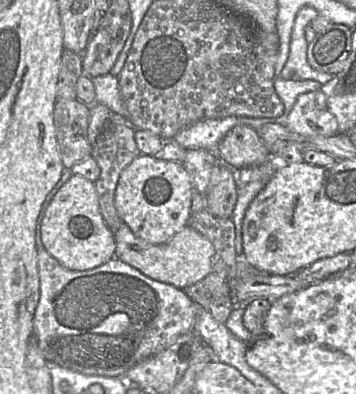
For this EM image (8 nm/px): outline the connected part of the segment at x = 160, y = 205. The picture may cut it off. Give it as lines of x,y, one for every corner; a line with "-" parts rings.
140,154
120,173
114,205
134,236
153,245
170,240
187,224
191,215
190,175
183,164

